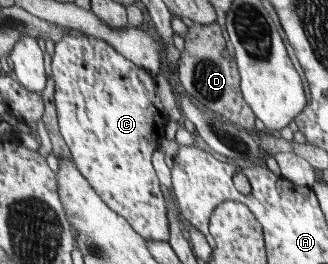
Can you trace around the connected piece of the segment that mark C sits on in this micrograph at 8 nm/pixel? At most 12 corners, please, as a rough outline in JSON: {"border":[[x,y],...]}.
{"border":[[77,31],[56,43],[60,132],[79,171],[168,242],[155,74]]}

